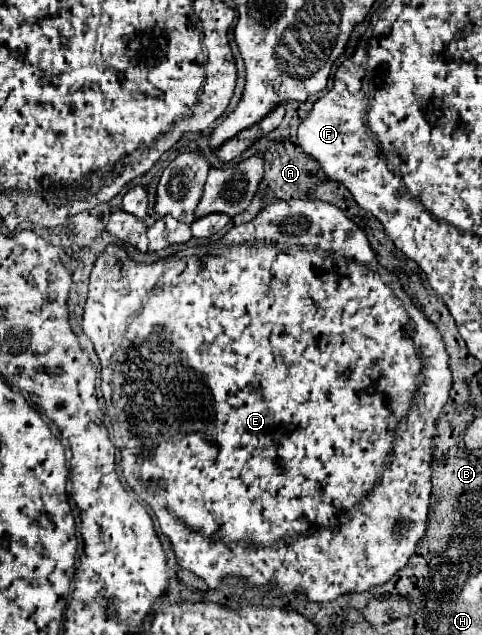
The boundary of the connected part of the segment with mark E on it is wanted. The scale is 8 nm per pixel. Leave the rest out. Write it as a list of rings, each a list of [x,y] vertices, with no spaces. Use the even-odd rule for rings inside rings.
[[[275,201],[275,203],[267,205],[265,209],[261,209],[259,215],[257,215],[253,221],[233,227],[233,229],[223,237],[223,245],[231,245],[231,247],[221,249],[219,255],[201,255],[201,257],[191,255],[191,257],[187,257],[187,255],[179,255],[179,253],[177,253],[177,255],[173,255],[173,257],[167,257],[167,259],[161,259],[161,261],[149,263],[149,265],[145,265],[145,263],[135,263],[135,261],[131,261],[131,259],[127,259],[127,257],[125,257],[125,251],[123,251],[121,247],[113,247],[113,245],[111,245],[111,247],[107,247],[107,251],[97,259],[97,263],[95,263],[95,267],[93,267],[91,281],[89,281],[89,299],[87,299],[85,315],[83,315],[83,335],[79,336],[79,344],[89,355],[91,362],[94,363],[97,370],[95,393],[97,393],[97,400],[101,411],[103,411],[103,424],[107,427],[108,437],[113,441],[113,445],[115,445],[115,449],[117,449],[117,453],[115,453],[115,457],[117,457],[115,469],[120,469],[115,470],[117,471],[117,477],[119,477],[123,488],[127,491],[134,492],[137,499],[141,501],[141,505],[145,507],[145,511],[149,513],[153,521],[156,533],[167,535],[166,537],[171,539],[173,551],[175,551],[175,557],[177,557],[177,563],[179,563],[183,569],[189,569],[189,571],[193,571],[195,575],[199,575],[201,579],[205,579],[205,583],[207,583],[211,589],[217,589],[221,577],[225,577],[225,575],[241,575],[241,577],[245,577],[251,585],[257,585],[257,587],[263,587],[265,583],[275,581],[277,589],[275,589],[273,597],[283,595],[283,593],[291,593],[291,591],[303,591],[303,593],[307,593],[309,601],[333,601],[333,599],[337,599],[337,597],[343,595],[343,593],[367,591],[367,589],[373,587],[373,585],[383,585],[383,583],[389,581],[399,569],[405,567],[407,559],[413,555],[413,551],[415,551],[415,547],[417,547],[417,541],[423,537],[425,525],[427,525],[427,509],[429,509],[429,499],[431,499],[431,471],[433,471],[433,463],[431,463],[431,459],[433,459],[433,447],[431,447],[431,441],[433,441],[433,437],[435,437],[435,421],[437,421],[437,417],[439,417],[443,405],[447,403],[449,391],[451,391],[449,355],[447,355],[447,351],[445,351],[443,337],[439,335],[439,331],[435,329],[435,325],[431,325],[431,323],[425,319],[425,315],[423,315],[417,307],[413,307],[411,297],[403,297],[401,301],[399,301],[399,297],[395,299],[395,295],[391,293],[389,285],[385,285],[383,281],[387,281],[387,283],[399,283],[397,277],[395,277],[395,275],[387,275],[387,273],[381,269],[381,265],[379,265],[377,259],[375,259],[373,249],[369,247],[367,235],[365,235],[351,219],[347,219],[345,213],[343,213],[339,207],[335,207],[335,205],[331,205],[331,203],[323,203],[323,201]],[[291,245],[299,245],[299,247],[307,247],[307,249],[317,249],[317,251],[321,251],[323,255],[319,255],[317,251],[293,249]],[[411,321],[415,323],[415,331],[419,331],[419,333],[425,337],[429,349],[423,347],[423,343],[413,343],[415,331],[413,331],[413,323],[411,323]],[[419,371],[421,371],[421,375],[423,375],[423,381],[419,381],[419,393],[415,393],[415,391],[417,391],[415,379],[419,377]],[[393,431],[395,431],[395,455],[391,455]],[[347,507],[353,507],[353,509],[347,511],[347,519],[343,519],[343,523],[339,523],[339,517],[345,513]],[[249,543],[259,543],[259,545],[271,545],[271,543],[273,543],[273,545],[271,545],[271,547],[255,547],[255,549],[253,549],[253,545],[249,545]]]

